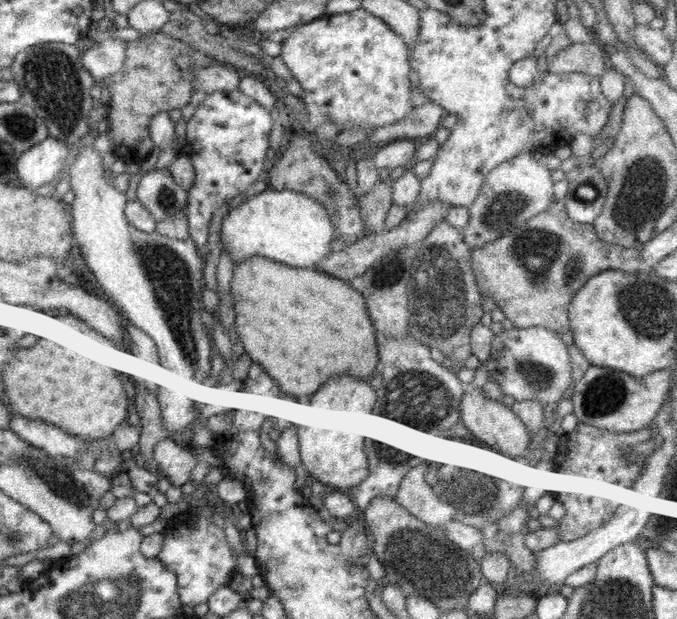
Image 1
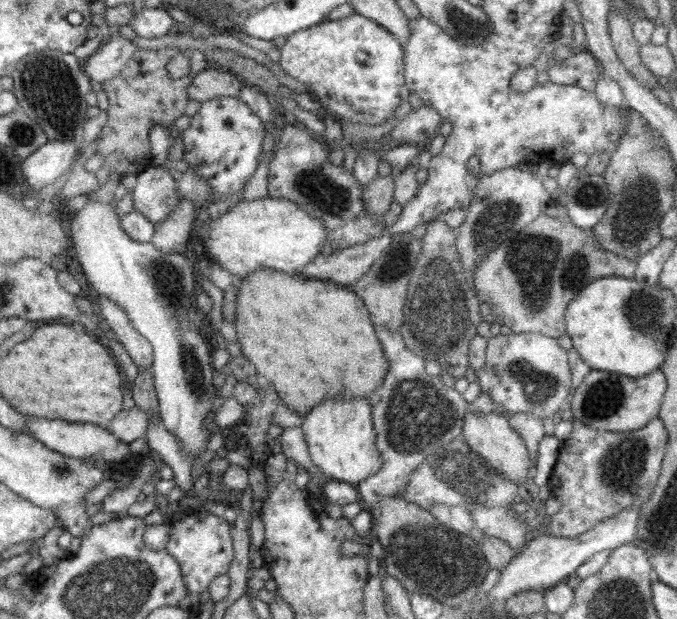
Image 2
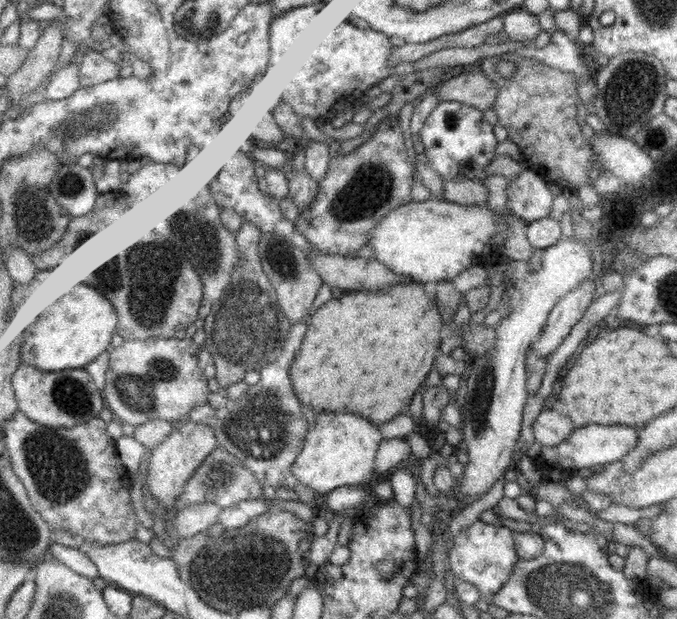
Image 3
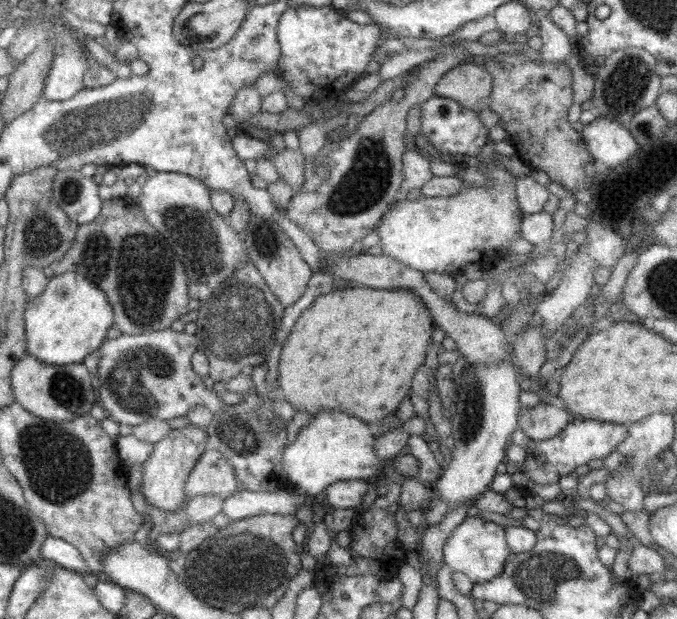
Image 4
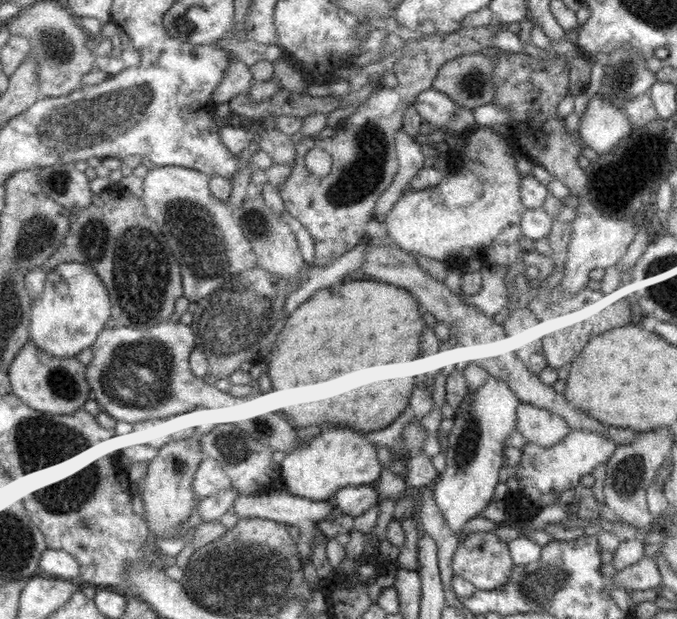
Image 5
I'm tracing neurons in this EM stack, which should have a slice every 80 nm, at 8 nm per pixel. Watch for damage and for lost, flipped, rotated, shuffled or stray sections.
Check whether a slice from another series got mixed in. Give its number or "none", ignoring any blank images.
none

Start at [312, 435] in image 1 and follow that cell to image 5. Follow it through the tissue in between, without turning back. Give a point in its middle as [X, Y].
[339, 458]

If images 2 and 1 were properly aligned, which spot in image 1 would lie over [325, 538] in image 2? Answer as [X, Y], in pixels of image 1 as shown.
[321, 550]

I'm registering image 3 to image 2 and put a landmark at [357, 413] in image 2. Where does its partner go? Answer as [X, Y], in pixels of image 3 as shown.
[326, 420]

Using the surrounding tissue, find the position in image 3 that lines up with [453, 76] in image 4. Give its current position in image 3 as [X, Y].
[458, 81]

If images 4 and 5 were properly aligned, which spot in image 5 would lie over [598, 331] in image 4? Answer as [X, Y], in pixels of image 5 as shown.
[600, 335]

